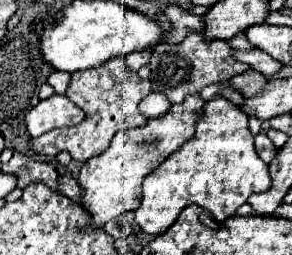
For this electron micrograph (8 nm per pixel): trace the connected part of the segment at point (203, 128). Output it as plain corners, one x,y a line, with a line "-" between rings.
214,97
202,109
202,117
196,123
196,135
188,139
188,143
184,143
180,151
174,151
154,173
150,173
144,179
142,187
144,187
144,199
142,205
134,211
134,219
144,233
160,235
176,221
180,211
192,203
210,211
218,221
232,217
236,209
244,205
252,193
268,191
270,173
268,173
268,165
256,155
254,137
248,129
248,117
232,101
224,97

